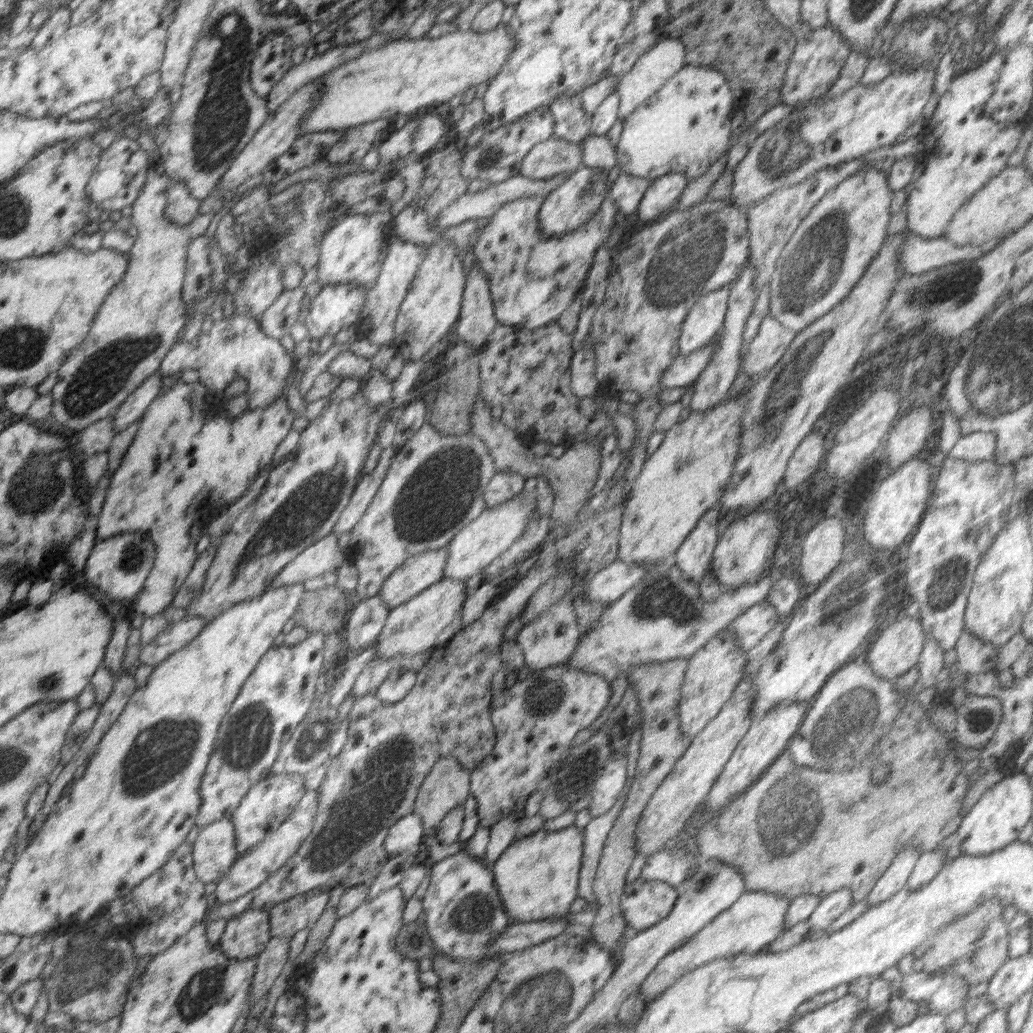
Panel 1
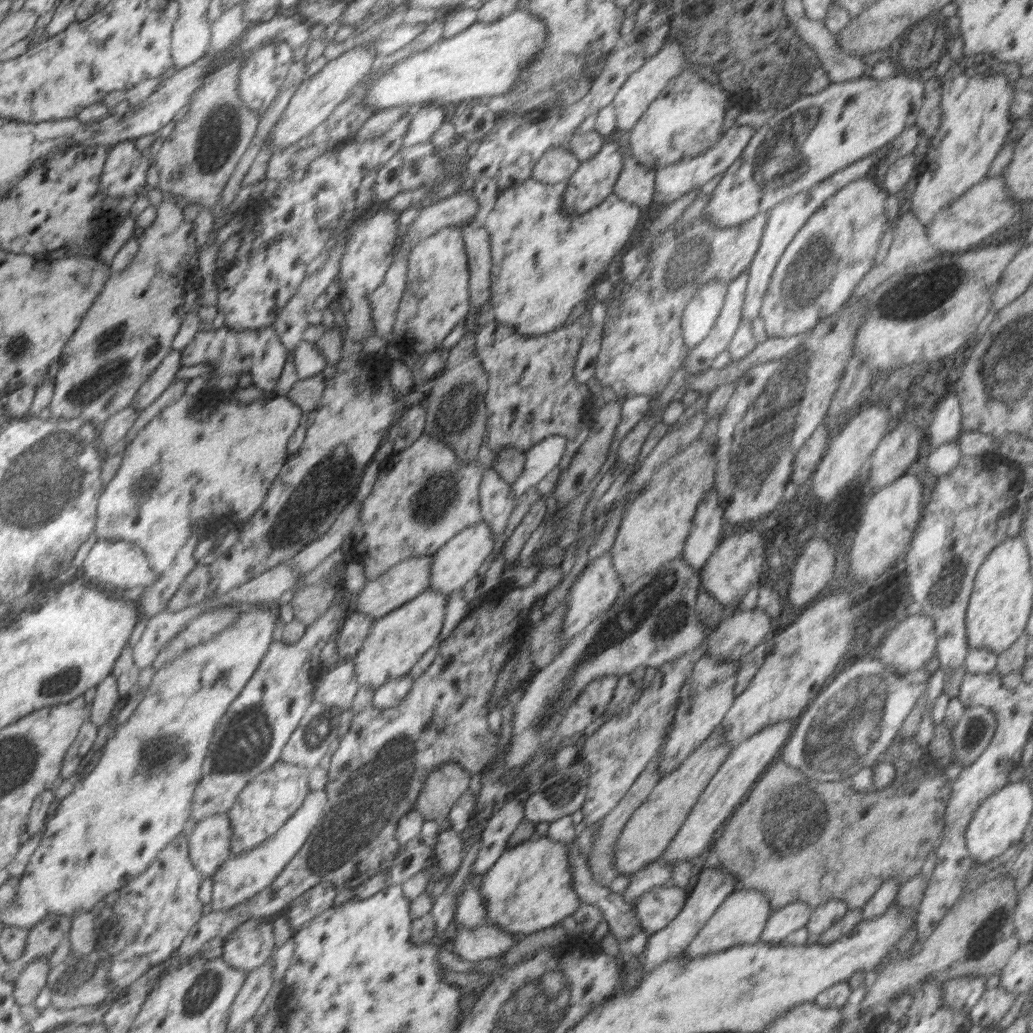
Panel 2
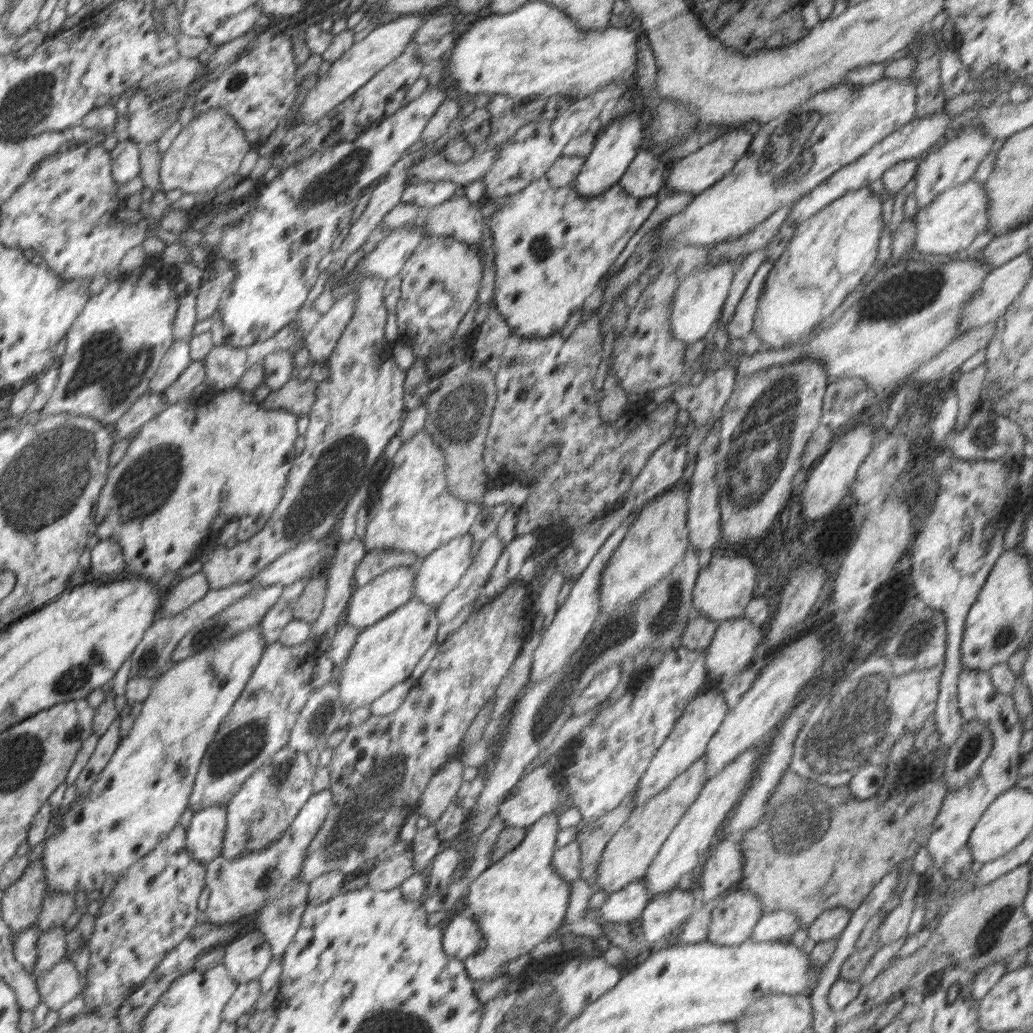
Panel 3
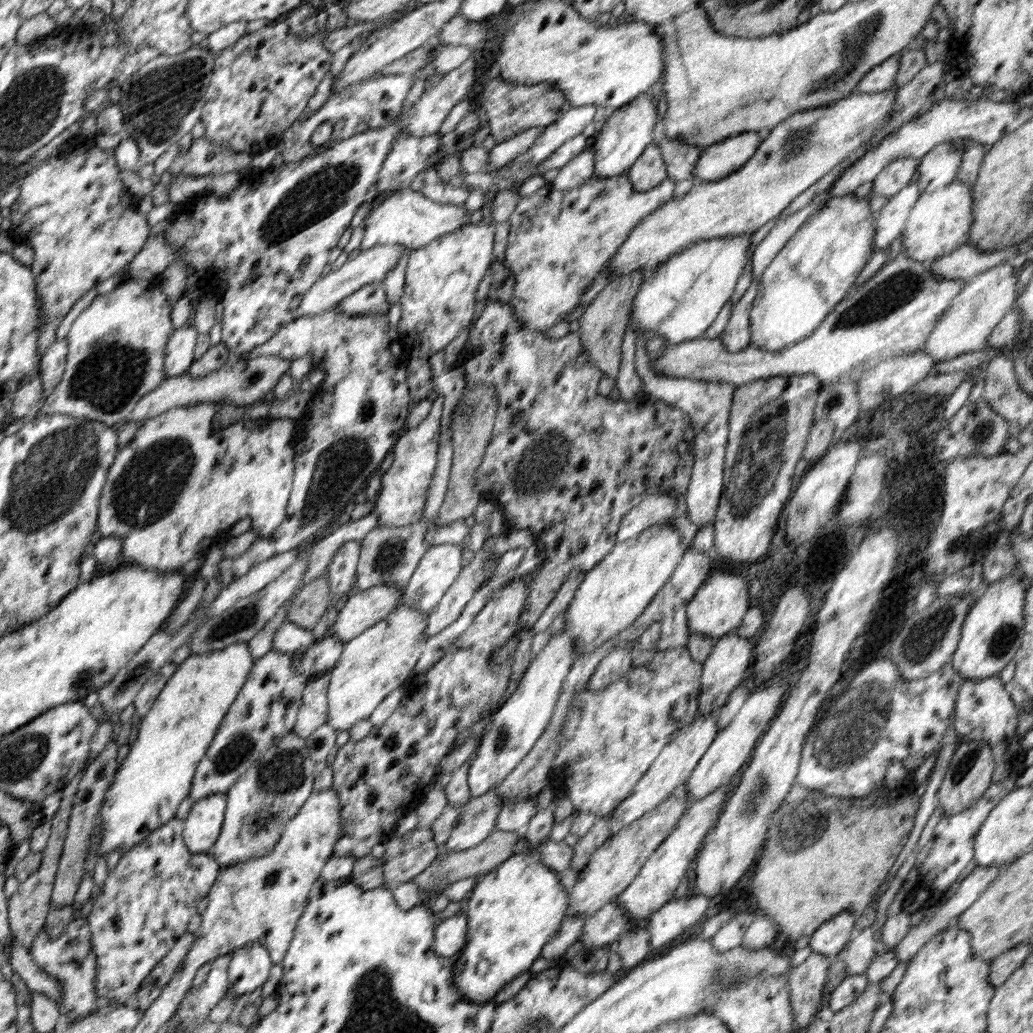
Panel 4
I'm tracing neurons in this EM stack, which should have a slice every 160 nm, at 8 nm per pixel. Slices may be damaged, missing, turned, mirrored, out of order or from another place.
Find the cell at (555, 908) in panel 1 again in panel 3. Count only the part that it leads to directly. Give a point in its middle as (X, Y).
(520, 901)

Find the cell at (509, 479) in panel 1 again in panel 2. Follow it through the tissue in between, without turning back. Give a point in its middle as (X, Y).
(497, 498)

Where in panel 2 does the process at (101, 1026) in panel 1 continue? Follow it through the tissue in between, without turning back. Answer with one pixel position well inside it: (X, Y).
(123, 1011)

